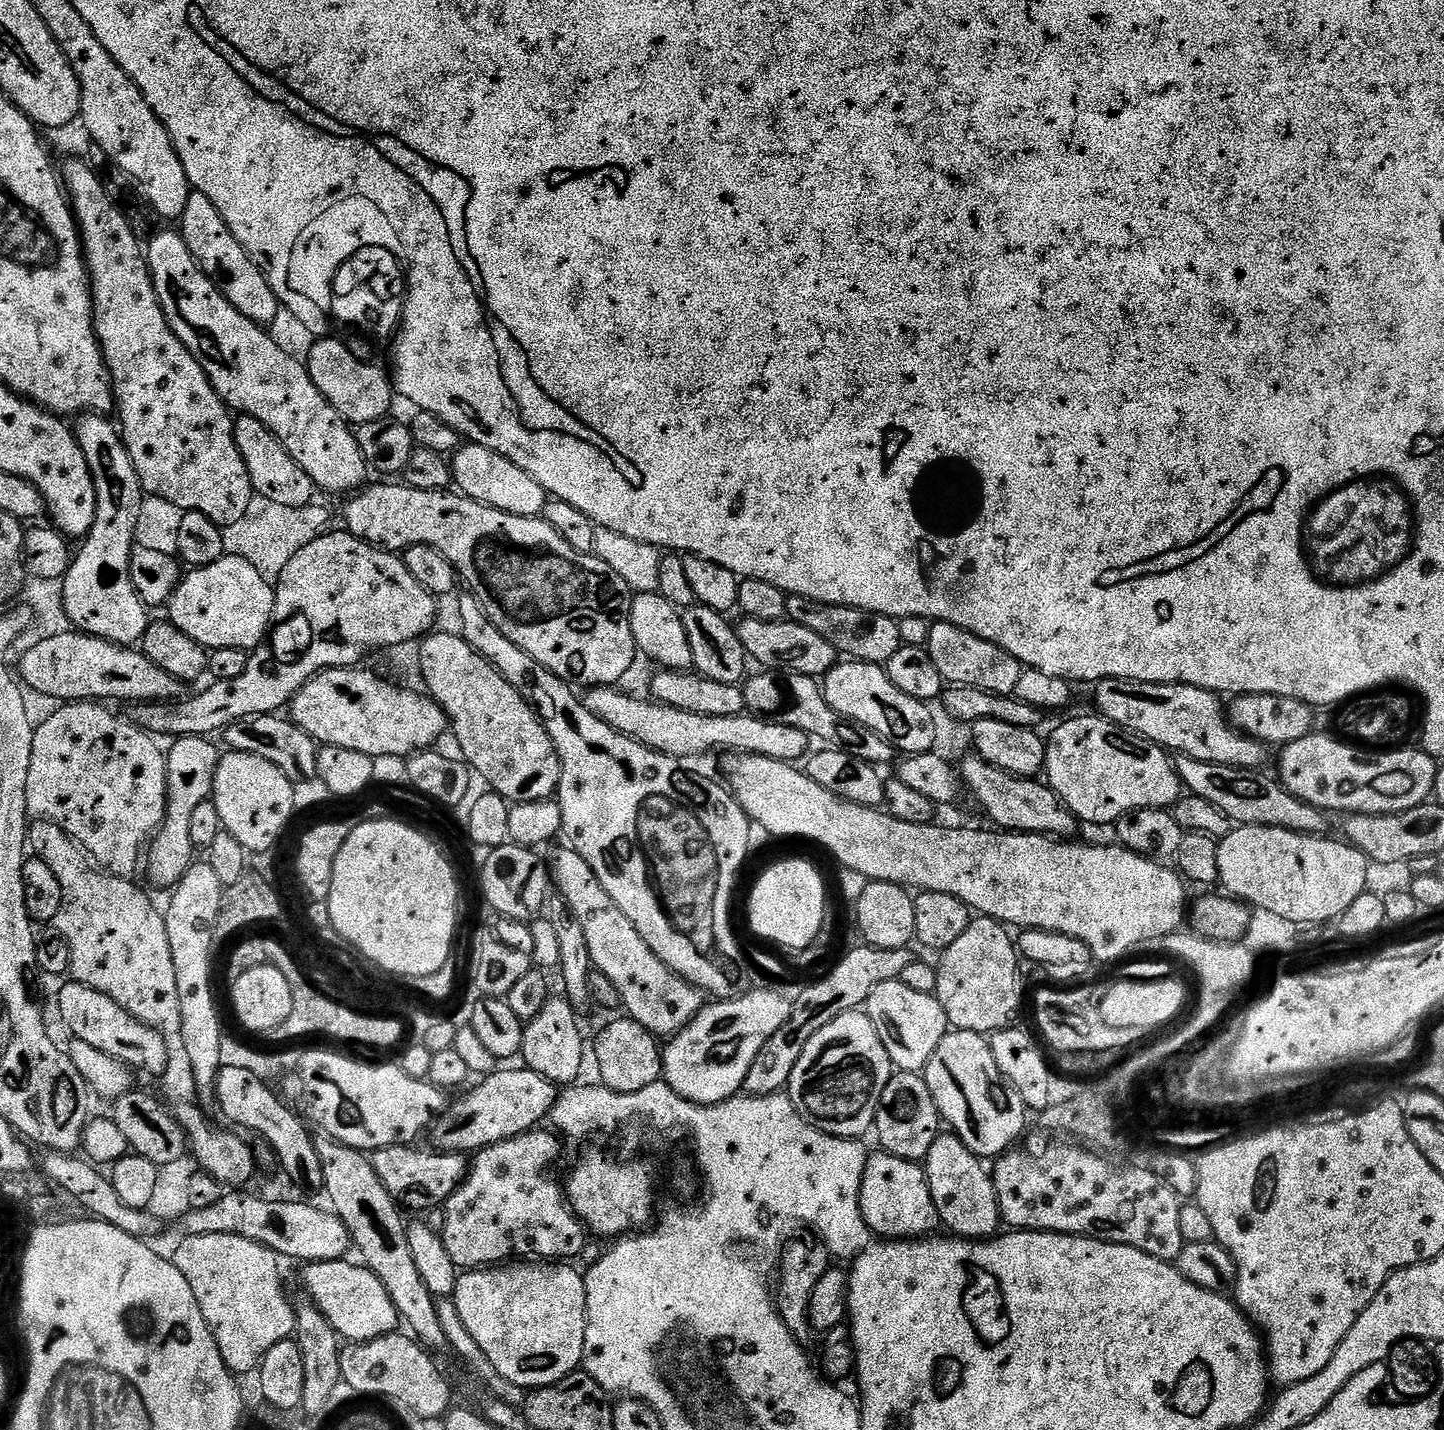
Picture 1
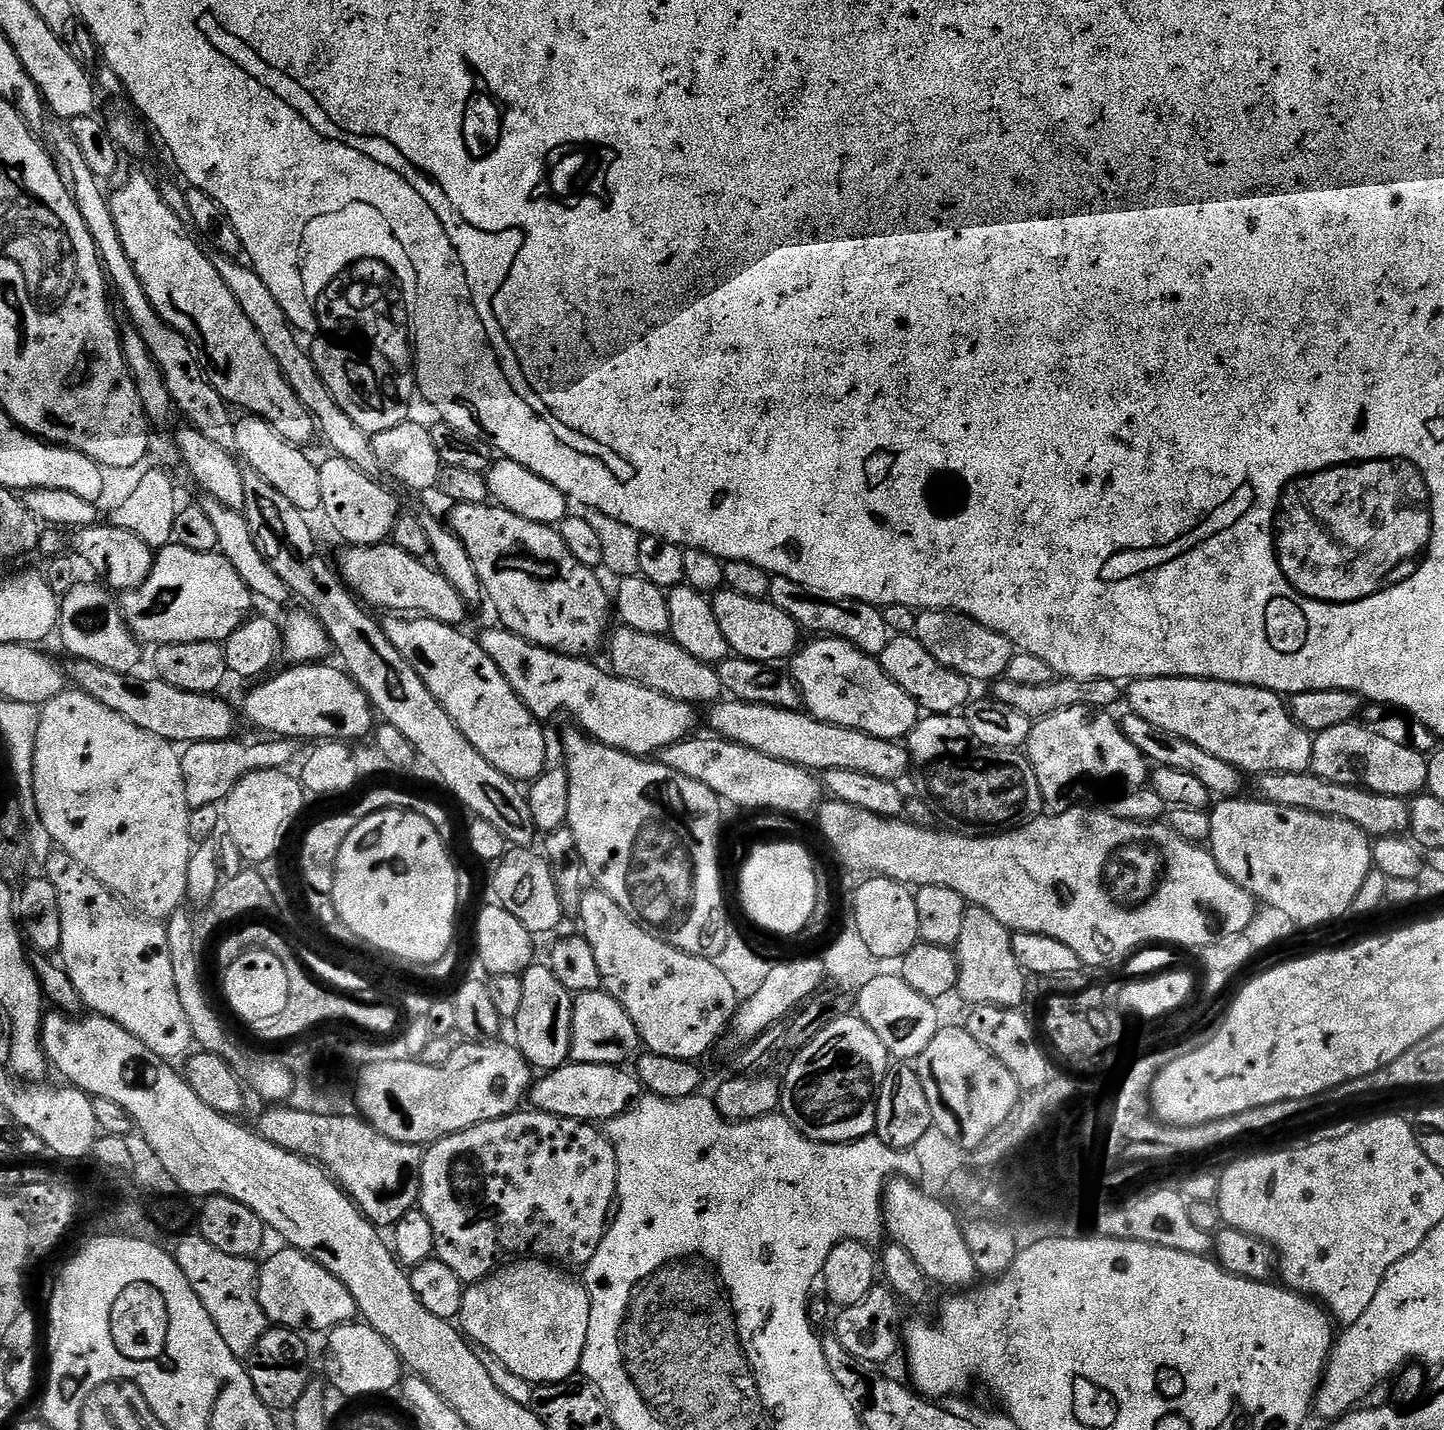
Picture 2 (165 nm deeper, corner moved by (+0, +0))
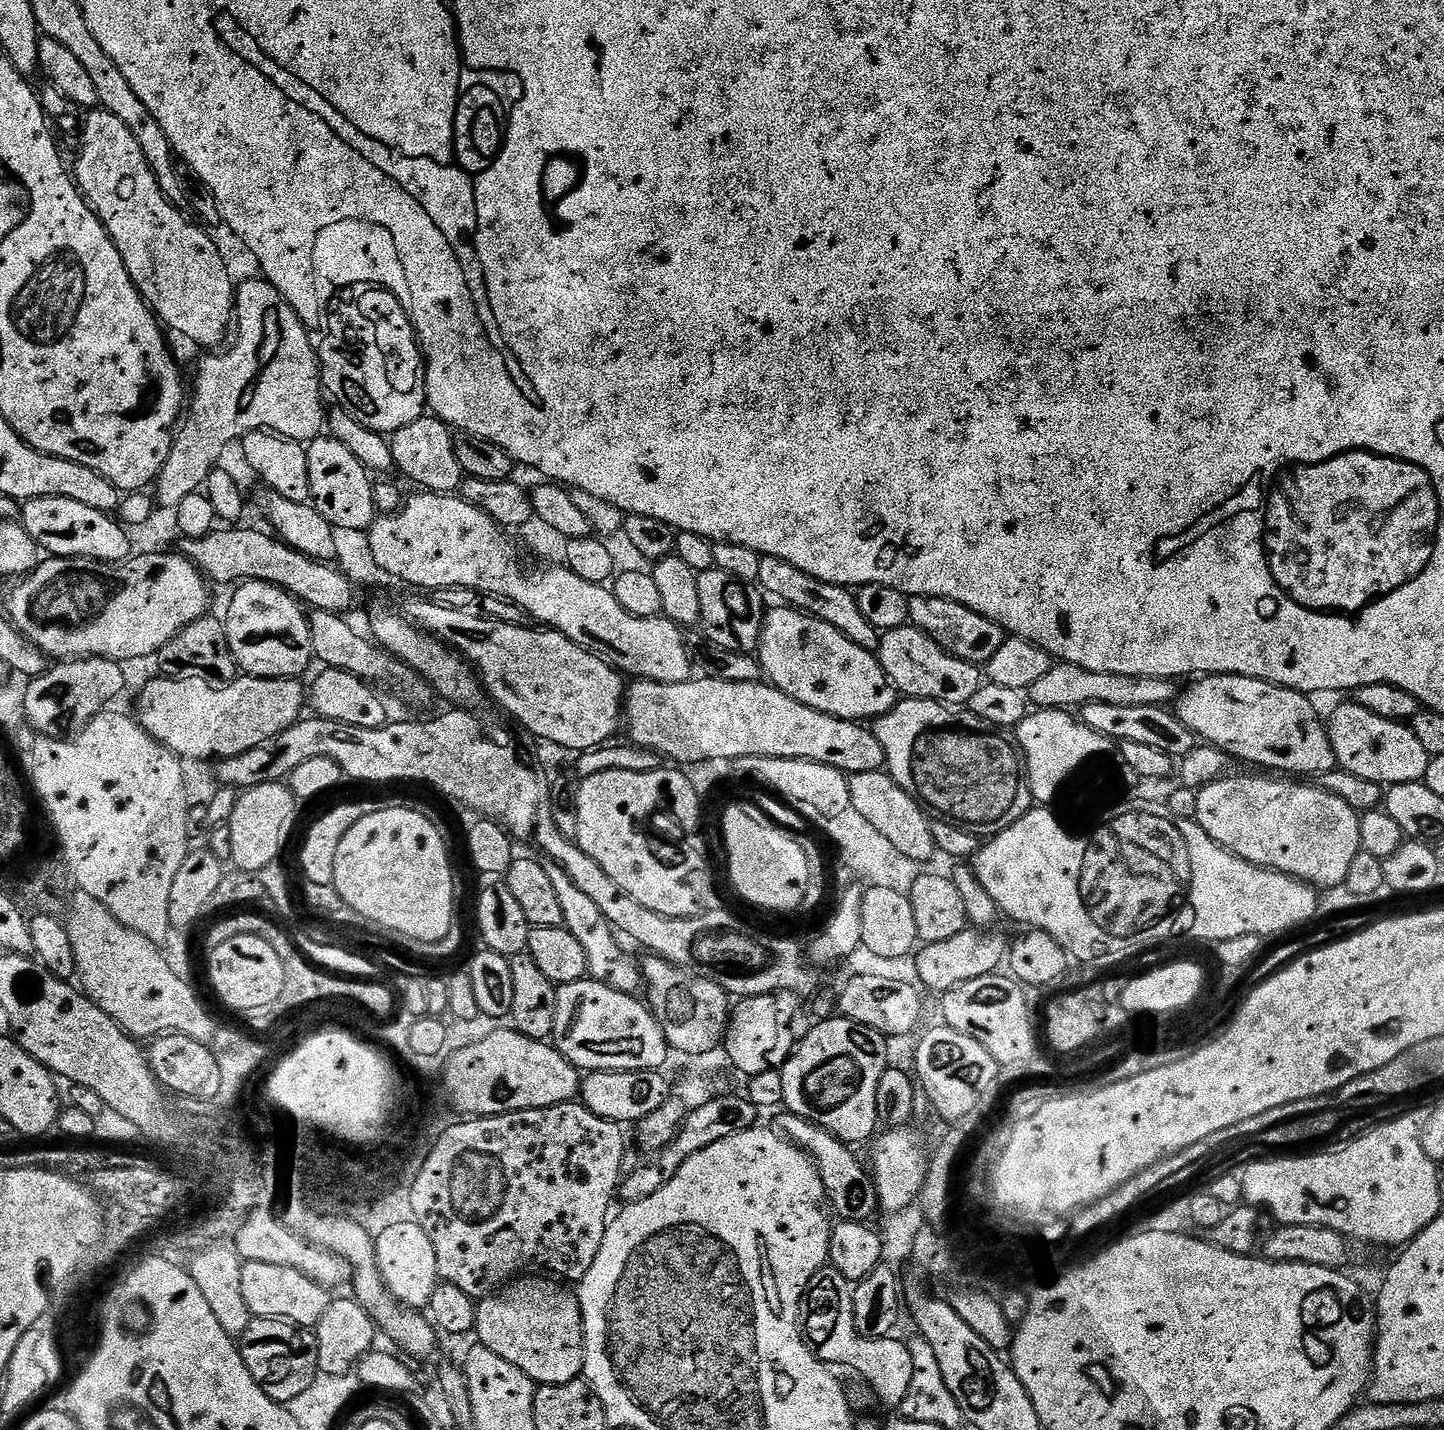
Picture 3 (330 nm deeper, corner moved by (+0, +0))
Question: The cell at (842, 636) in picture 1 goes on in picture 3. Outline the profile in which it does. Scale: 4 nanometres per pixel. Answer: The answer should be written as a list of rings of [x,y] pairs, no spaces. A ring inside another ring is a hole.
[[[761,556],[758,566],[758,584],[769,597],[777,596],[781,605],[797,608],[808,616],[818,618],[822,622],[830,622],[830,626],[837,628],[854,646],[862,646],[862,650],[875,653],[880,646],[882,633],[866,620],[862,610],[858,608],[855,595],[845,585],[824,584],[821,580],[810,578],[810,574],[802,574],[798,566],[790,566],[790,562],[782,562],[782,558]]]

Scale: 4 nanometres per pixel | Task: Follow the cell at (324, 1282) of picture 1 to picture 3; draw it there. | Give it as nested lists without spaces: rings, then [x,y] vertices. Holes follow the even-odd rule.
[[[270,1262],[245,1263],[242,1270],[242,1295],[253,1317],[269,1316],[275,1320],[288,1320],[311,1330],[315,1329],[322,1314],[326,1314],[326,1306],[330,1302],[329,1289],[314,1282],[314,1278],[302,1274],[302,1270],[294,1270],[294,1266],[270,1266]]]

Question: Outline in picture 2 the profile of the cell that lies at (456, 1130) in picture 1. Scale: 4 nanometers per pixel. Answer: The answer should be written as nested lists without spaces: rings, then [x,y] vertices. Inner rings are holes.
[[[569,1062],[561,1068],[545,1071],[530,1089],[531,1107],[538,1112],[558,1114],[589,1122],[607,1122],[627,1112],[642,1095],[642,1083],[635,1071],[615,1064],[578,1064]]]

